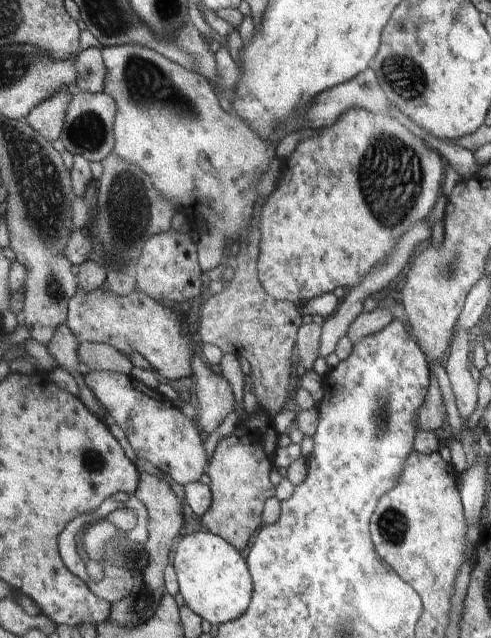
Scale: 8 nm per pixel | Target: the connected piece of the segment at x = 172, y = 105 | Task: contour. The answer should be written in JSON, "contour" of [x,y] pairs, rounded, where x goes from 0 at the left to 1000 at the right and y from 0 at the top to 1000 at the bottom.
{"contour":[[[232,71],[226,74],[208,74],[206,86],[210,86],[216,102],[210,144],[222,147],[230,155],[234,155],[240,168],[232,193],[236,223],[230,238],[240,241],[240,245],[248,246],[255,252],[273,255],[293,270],[299,270],[303,277],[308,277],[318,298],[338,313],[344,313],[354,323],[358,323],[363,329],[375,332],[375,335],[389,345],[389,350],[393,343],[405,343],[409,348],[418,350],[422,359],[403,371],[403,404],[415,425],[438,422],[438,418],[446,418],[446,415],[450,415],[450,406],[454,406],[454,400],[458,400],[458,390],[462,390],[462,387],[473,389],[475,393],[481,392],[483,382],[487,381],[487,365],[491,365],[495,359],[503,357],[509,353],[509,346],[515,343],[517,321],[523,320],[523,315],[530,310],[523,299],[527,299],[532,281],[536,281],[536,274],[548,268],[548,262],[552,262],[556,249],[564,246],[560,243],[560,230],[564,230],[564,224],[568,224],[572,218],[580,218],[585,212],[593,212],[597,205],[609,205],[609,202],[650,202],[666,199],[684,188],[684,183],[699,172],[711,169],[729,168],[762,179],[776,179],[778,182],[794,183],[790,172],[794,163],[790,161],[790,155],[784,152],[784,147],[770,132],[764,113],[756,107],[747,105],[711,127],[686,132],[678,138],[650,144],[631,160],[625,160],[619,165],[619,169],[613,169],[611,172],[601,172],[597,169],[593,183],[585,185],[582,191],[566,196],[566,204],[554,212],[554,218],[548,216],[538,221],[538,218],[511,197],[505,197],[505,193],[491,182],[483,182],[479,177],[470,177],[454,171],[454,166],[444,157],[444,147],[436,144],[426,125],[420,121],[413,121],[411,116],[387,113],[379,105],[340,92],[334,86],[320,83],[320,80],[289,71]]]}

